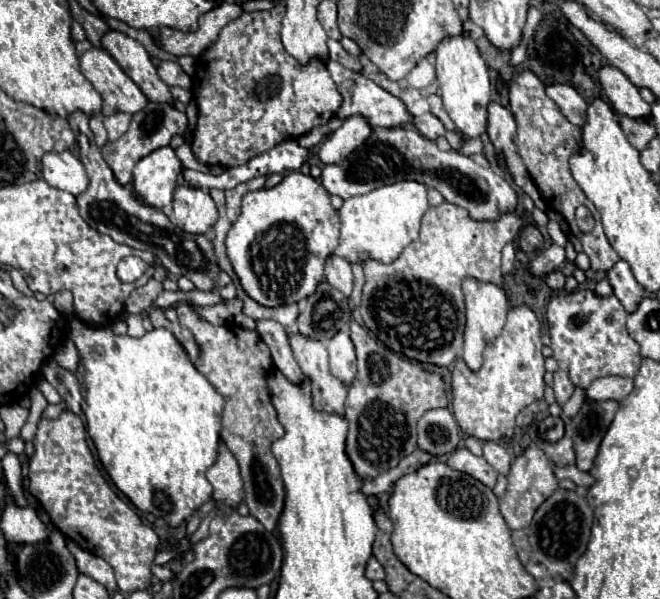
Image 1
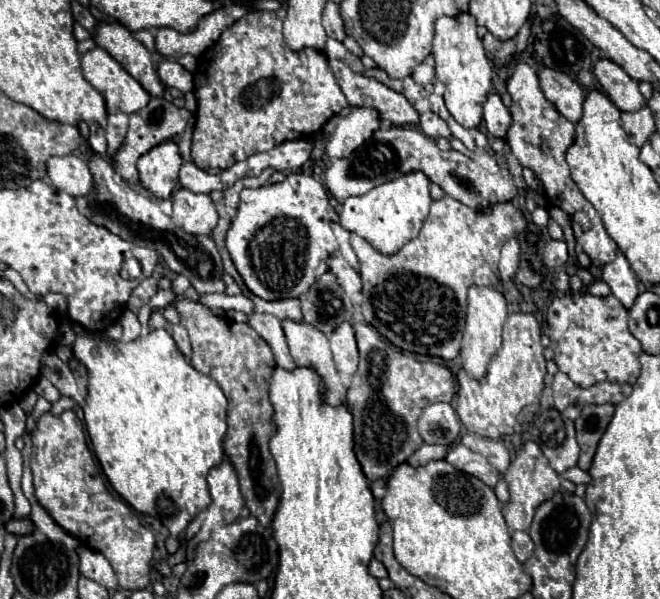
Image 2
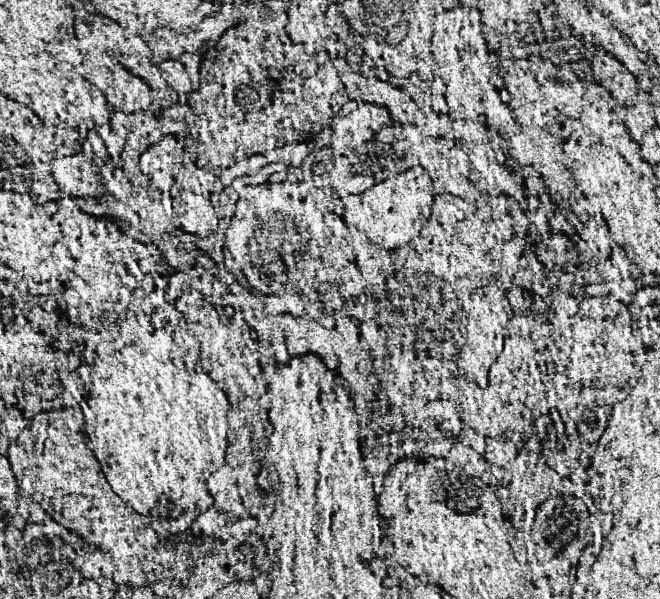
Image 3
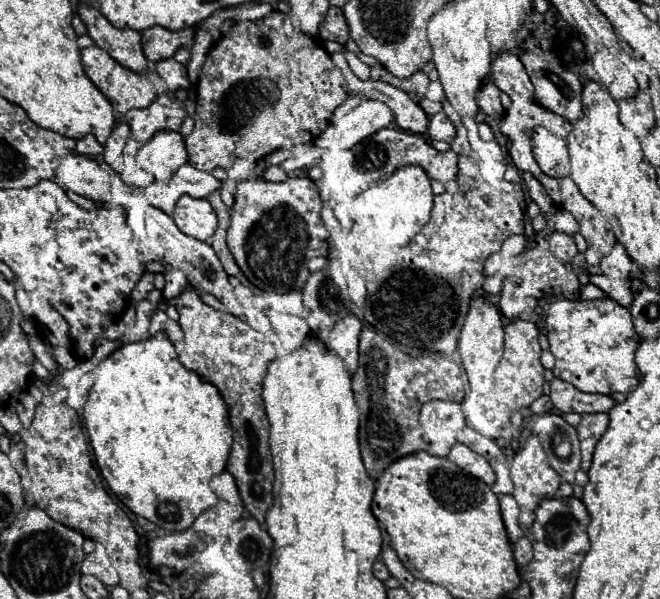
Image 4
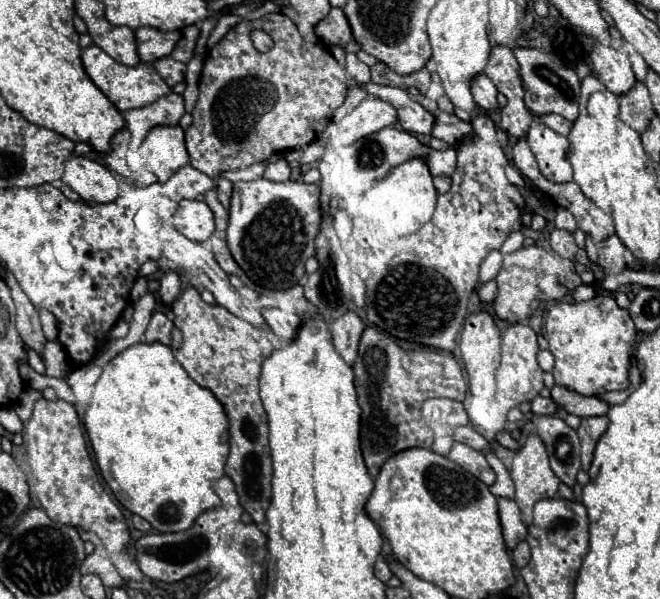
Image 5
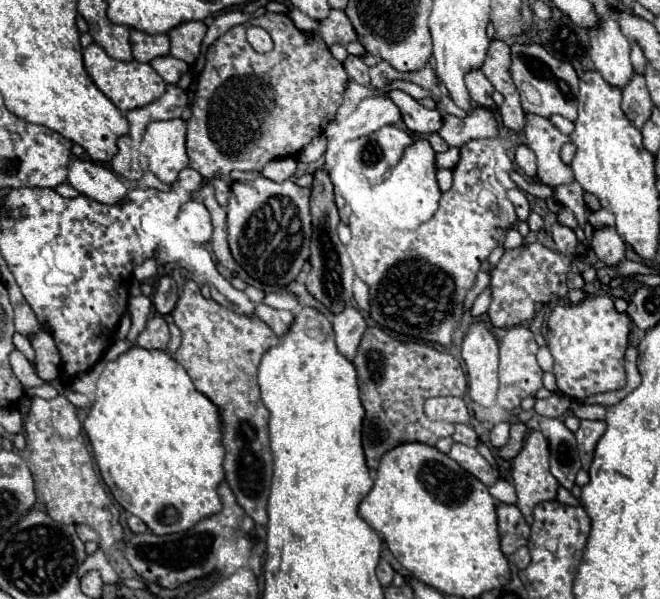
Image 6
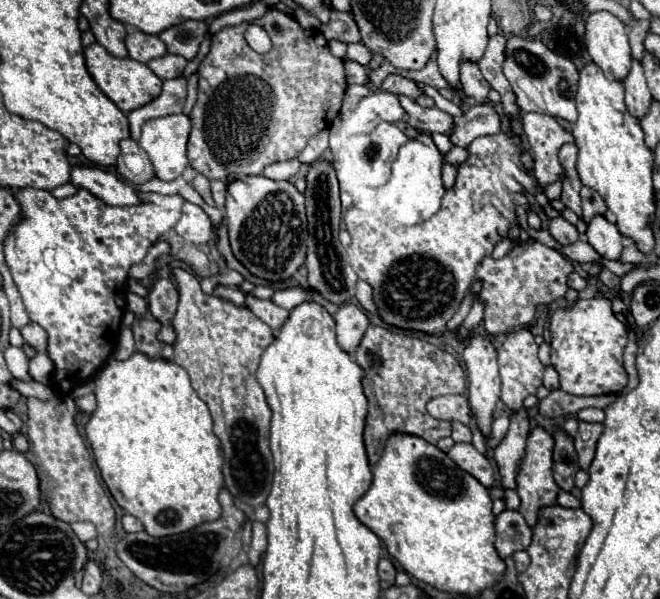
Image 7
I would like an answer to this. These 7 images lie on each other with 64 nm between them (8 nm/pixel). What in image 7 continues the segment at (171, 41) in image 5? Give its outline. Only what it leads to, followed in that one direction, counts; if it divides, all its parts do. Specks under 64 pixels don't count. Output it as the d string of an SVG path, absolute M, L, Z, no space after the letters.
M132 32L126 36L128 56L146 64L152 58L160 58L166 54L166 46L158 36L150 36L144 32Z

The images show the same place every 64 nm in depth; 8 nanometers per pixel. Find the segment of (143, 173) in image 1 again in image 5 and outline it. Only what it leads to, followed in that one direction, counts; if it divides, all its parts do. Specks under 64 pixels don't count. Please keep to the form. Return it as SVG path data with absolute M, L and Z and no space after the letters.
M156 126L148 132L142 146L138 148L144 160L144 166L158 176L158 182L168 182L172 174L178 172L184 164L190 162L190 156L184 146L184 128L182 126Z

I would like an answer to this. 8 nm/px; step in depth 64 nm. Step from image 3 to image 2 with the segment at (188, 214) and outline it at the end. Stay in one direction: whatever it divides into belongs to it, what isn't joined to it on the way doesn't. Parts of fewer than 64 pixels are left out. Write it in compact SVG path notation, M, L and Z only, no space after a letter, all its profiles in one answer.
M186 188L172 192L172 222L190 234L212 234L218 222L218 212L208 194L194 194Z

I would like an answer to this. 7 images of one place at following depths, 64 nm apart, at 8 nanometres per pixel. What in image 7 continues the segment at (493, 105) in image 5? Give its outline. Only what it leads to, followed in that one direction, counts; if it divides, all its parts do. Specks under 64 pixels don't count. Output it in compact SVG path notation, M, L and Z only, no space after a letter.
M464 60L464 64L460 64L460 86L462 86L462 92L474 98L476 102L488 102L486 96L488 96L490 84L480 74L480 68L476 66L476 62Z

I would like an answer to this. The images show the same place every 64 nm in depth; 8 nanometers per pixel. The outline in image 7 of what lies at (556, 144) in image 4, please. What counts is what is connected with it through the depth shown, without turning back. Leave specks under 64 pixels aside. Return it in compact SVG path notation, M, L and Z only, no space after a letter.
M538 112L522 116L524 132L534 156L534 178L538 184L552 184L562 176L558 152L566 142L574 142L574 136L558 122L558 118Z

